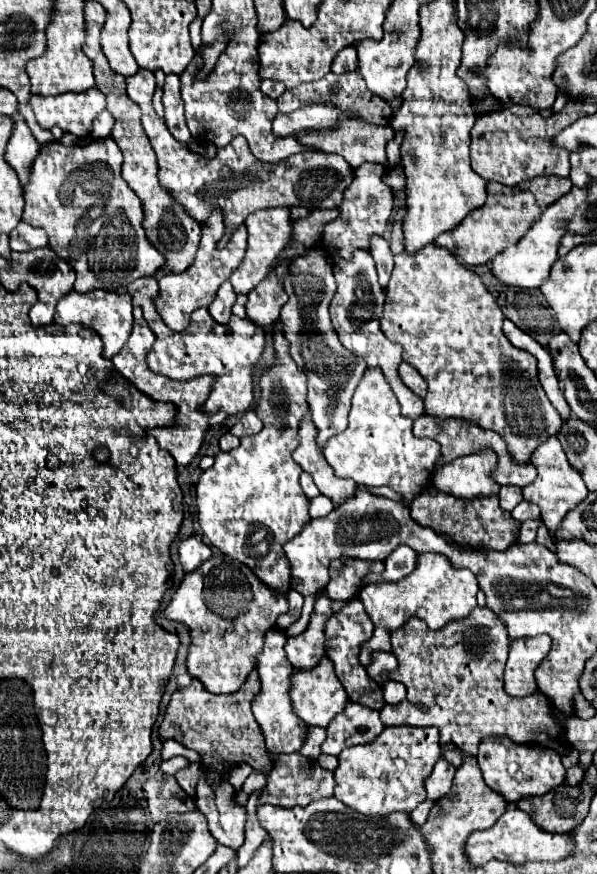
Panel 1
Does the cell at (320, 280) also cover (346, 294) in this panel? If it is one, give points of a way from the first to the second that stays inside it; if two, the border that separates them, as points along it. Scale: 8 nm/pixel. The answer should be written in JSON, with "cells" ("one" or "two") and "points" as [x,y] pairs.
{"cells":"two","points":[[335,259],[333,271],[337,282],[337,292],[329,307],[330,318],[341,343],[348,349]]}

